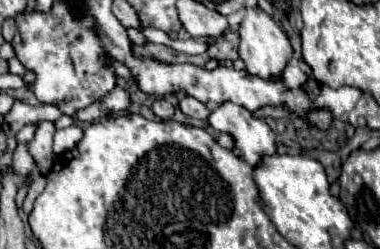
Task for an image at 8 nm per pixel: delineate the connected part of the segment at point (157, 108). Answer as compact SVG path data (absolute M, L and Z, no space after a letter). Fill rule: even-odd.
M156 98L154 104L152 104L152 112L154 112L158 118L168 120L168 118L174 114L174 106L172 106L168 100L164 100L164 98Z

